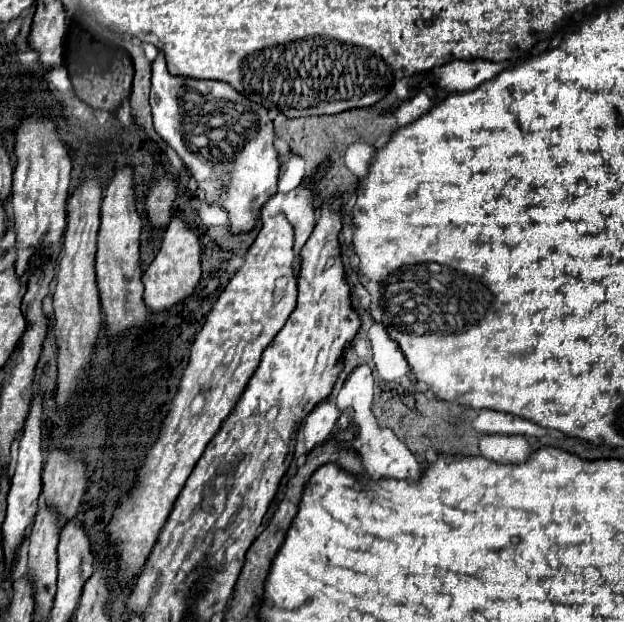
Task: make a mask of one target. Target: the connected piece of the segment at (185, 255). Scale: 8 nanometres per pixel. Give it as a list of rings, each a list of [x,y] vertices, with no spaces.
[[[173,218],[167,232],[165,232],[159,254],[155,256],[155,260],[151,262],[151,266],[143,274],[143,284],[145,284],[143,298],[145,298],[145,304],[153,312],[167,310],[173,304],[185,300],[195,290],[199,278],[201,278],[201,246],[199,246],[199,238],[195,236],[195,232],[185,222],[181,222],[179,218]]]

